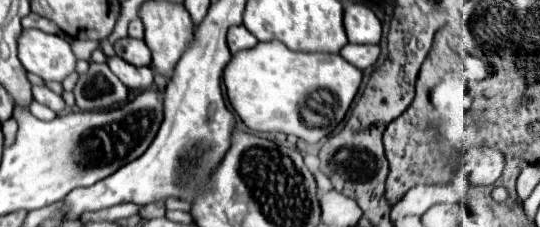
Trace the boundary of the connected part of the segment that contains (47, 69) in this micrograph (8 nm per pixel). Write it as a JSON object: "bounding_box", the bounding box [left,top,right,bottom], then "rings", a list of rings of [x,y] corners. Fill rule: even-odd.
{"bounding_box":[17,30,75,82],"rings":[[[21,30],[17,38],[17,54],[27,72],[43,80],[61,82],[67,74],[75,72],[75,56],[69,42],[43,30]]]}

